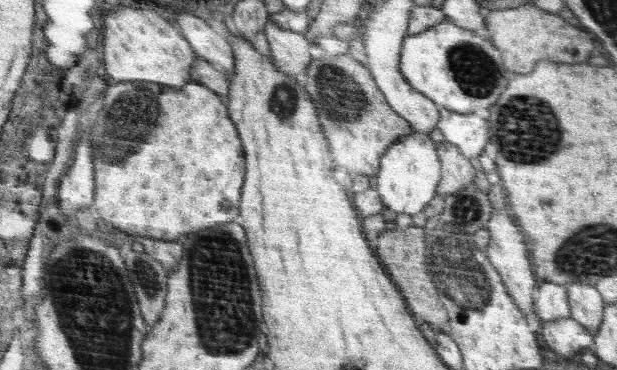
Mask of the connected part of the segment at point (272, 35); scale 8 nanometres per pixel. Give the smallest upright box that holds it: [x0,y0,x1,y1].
[264,21,311,77]

